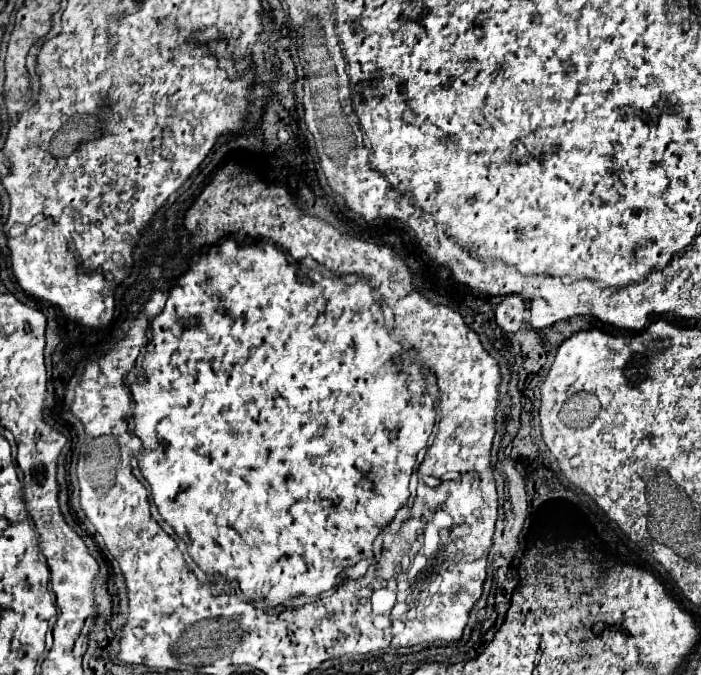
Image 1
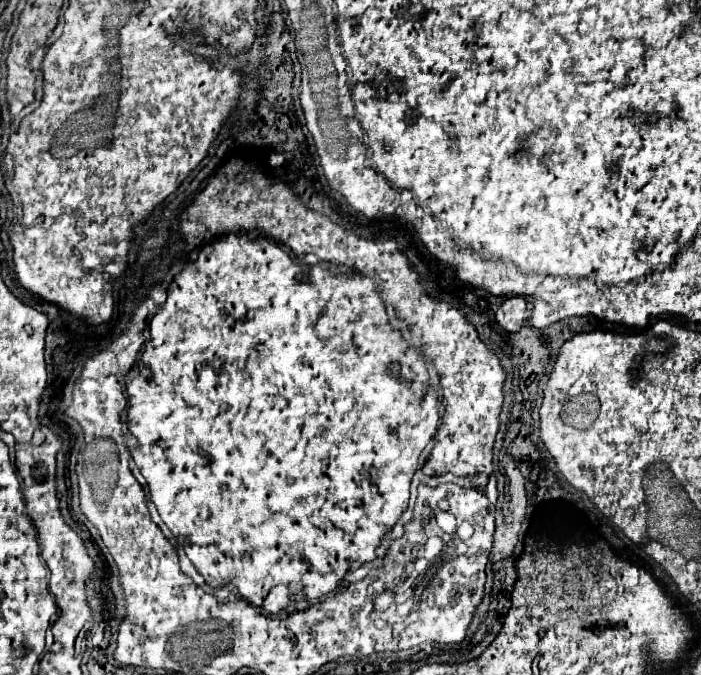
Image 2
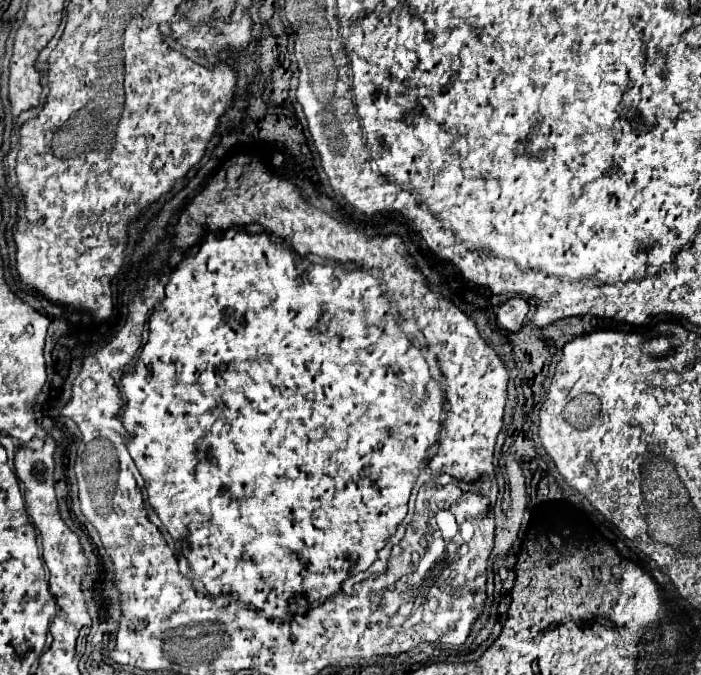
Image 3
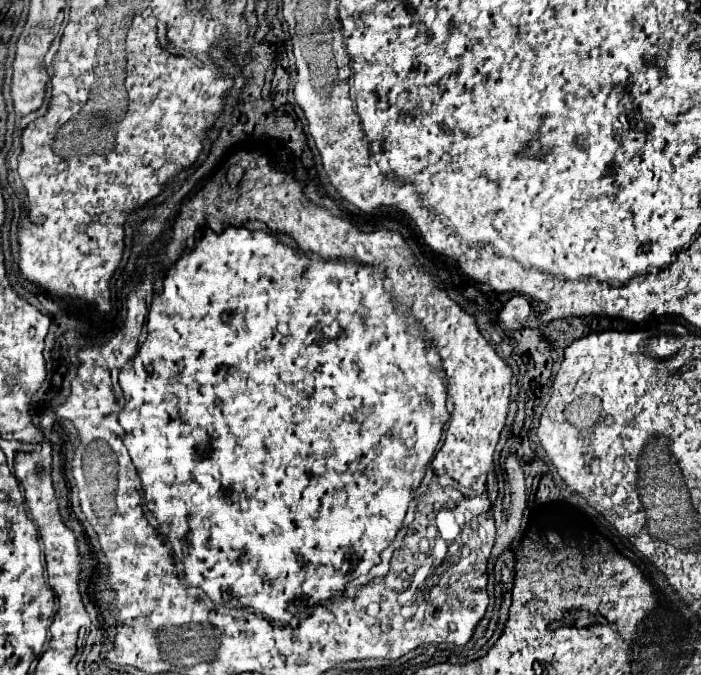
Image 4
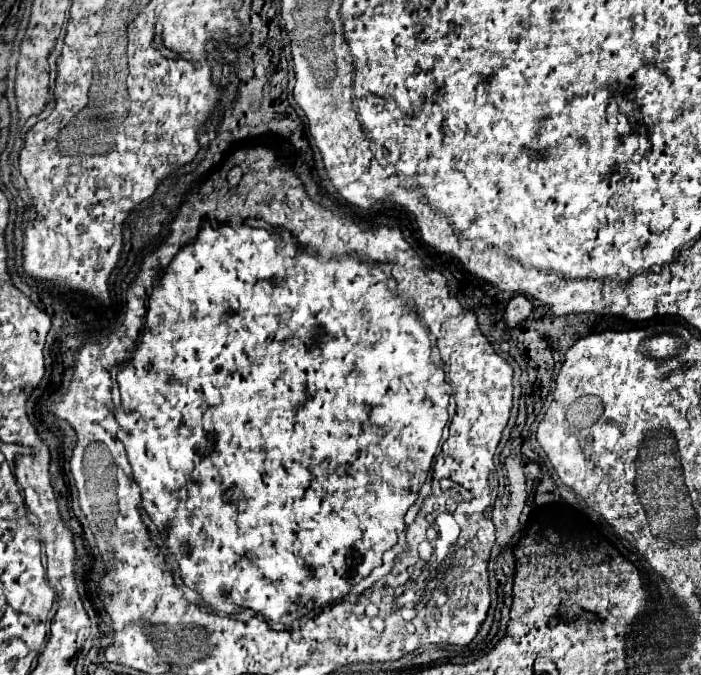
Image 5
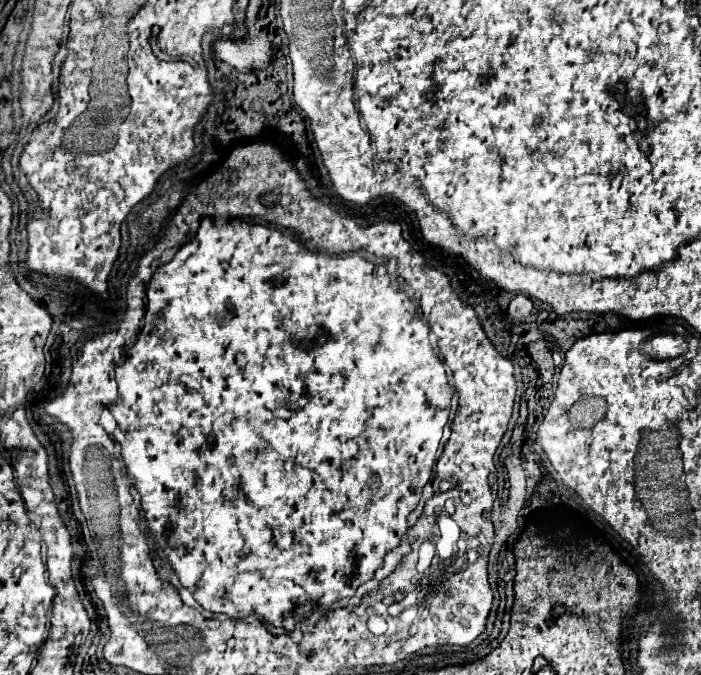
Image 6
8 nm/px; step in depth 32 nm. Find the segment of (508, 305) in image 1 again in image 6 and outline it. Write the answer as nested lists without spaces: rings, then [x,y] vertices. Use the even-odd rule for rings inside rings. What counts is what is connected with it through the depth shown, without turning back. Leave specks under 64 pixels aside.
[[[516,296],[512,302],[510,302],[510,308],[508,308],[508,316],[510,320],[524,320],[530,312],[532,312],[534,304],[532,304],[532,298],[528,296]]]

